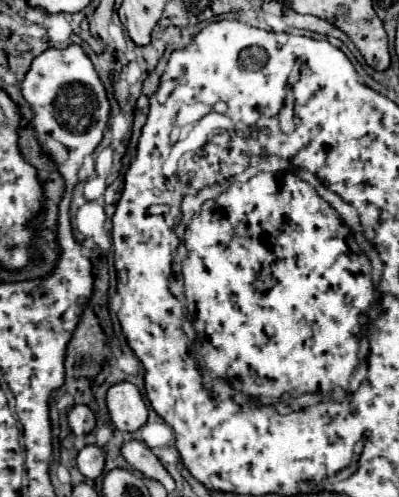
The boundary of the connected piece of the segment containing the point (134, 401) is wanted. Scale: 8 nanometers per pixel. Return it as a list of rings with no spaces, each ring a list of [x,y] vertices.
[[[117,383],[107,391],[111,421],[119,431],[137,431],[147,421],[147,405],[133,383]]]

